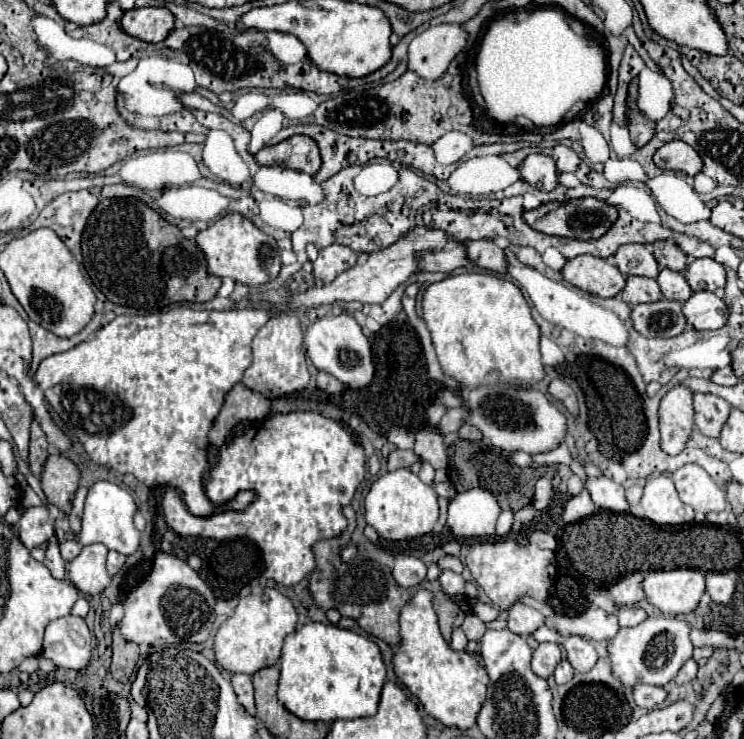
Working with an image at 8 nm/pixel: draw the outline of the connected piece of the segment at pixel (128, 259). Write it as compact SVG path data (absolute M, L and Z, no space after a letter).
M104 199L92 211L84 235L82 235L82 255L84 267L92 283L116 305L126 305L142 309L146 313L164 311L164 307L182 301L210 301L216 297L220 287L220 277L208 273L204 253L198 249L194 239L184 239L180 229L166 219L162 219L154 209L138 199Z

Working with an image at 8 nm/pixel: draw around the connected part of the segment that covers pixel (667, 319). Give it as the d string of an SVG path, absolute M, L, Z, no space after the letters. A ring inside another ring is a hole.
M656 301L632 309L634 329L644 337L676 337L686 327L680 301Z

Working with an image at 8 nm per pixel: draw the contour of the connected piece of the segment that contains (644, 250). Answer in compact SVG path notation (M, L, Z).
M622 245L614 255L616 267L624 275L642 275L642 277L656 277L660 267L654 259L650 247L646 245Z

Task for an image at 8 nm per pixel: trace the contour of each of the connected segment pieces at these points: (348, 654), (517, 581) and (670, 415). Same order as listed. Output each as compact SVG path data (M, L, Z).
M306 623L300 631L294 631L284 639L284 647L280 655L278 699L290 713L294 713L304 721L356 719L376 713L384 679L386 679L386 667L382 663L380 649L374 641L350 629L340 629L336 625Z
M514 539L482 541L472 545L466 557L466 567L470 569L476 585L484 589L492 605L502 611L508 611L524 595L544 601L556 575L556 559L552 551L544 551L534 543L520 545Z
M674 387L660 401L660 447L668 455L678 455L686 447L694 419L690 413L690 389Z

